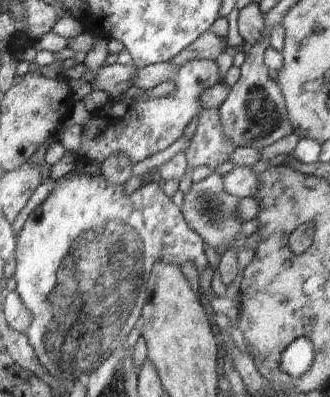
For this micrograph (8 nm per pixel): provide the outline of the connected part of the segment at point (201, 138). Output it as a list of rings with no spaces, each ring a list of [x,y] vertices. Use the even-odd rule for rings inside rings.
[[[202,109],[197,115],[196,120],[196,132],[191,140],[191,145],[184,152],[190,169],[193,170],[203,165],[208,166],[209,169],[215,169],[228,162],[230,155],[235,151],[237,146],[223,135],[218,109]]]

